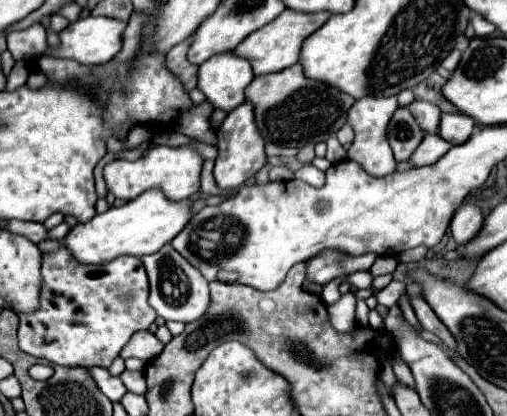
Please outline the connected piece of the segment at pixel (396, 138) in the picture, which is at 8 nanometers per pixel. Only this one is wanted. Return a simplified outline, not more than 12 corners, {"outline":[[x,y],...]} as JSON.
{"outline":[[409,109],[389,123],[395,161],[407,161],[425,137]]}

